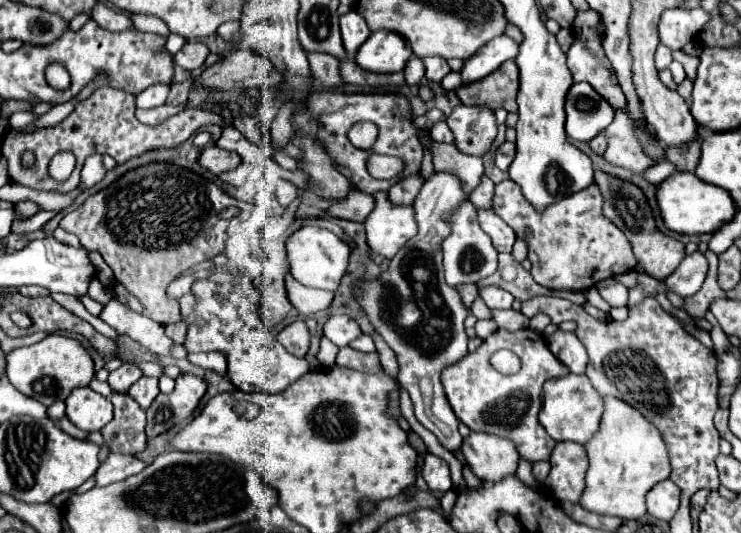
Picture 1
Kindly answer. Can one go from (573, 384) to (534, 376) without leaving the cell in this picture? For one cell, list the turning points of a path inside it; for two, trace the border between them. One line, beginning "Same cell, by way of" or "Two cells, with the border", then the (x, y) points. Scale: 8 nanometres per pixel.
Two cells, with the border (557, 442), (550, 437), (549, 433), (546, 433), (546, 429), (542, 427), (539, 420), (543, 388), (546, 381), (565, 377), (570, 373)

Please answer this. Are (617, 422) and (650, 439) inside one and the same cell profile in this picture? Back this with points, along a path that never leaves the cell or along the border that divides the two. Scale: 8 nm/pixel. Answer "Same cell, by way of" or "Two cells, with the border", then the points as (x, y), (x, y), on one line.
Same cell, by way of (633, 437)

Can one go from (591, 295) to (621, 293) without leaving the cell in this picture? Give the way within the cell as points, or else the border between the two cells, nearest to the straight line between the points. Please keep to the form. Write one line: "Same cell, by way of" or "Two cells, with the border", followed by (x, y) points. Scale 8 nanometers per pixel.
Two cells, with the border (597, 289), (600, 292), (600, 295), (611, 305), (611, 307)

